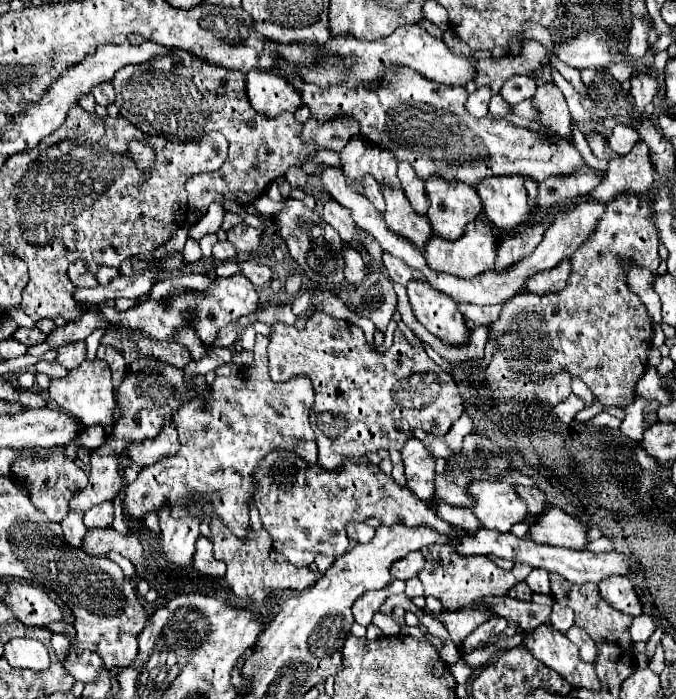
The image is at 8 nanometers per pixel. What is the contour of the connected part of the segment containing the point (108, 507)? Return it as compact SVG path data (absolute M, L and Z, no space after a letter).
M104 502L98 508L90 508L84 514L84 526L88 530L92 530L92 528L108 528L112 524L112 518L114 518L112 502Z

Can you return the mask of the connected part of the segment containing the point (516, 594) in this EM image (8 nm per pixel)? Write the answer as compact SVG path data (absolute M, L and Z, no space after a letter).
M522 582L520 586L514 586L510 592L508 592L510 598L516 598L516 600L530 600L532 598L532 590L528 588L526 582Z

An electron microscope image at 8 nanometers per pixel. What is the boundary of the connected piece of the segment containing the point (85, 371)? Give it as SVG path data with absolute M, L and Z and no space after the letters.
M94 360L94 362L82 362L78 368L70 370L66 378L52 380L48 388L50 398L64 408L66 414L78 418L84 426L92 424L102 424L104 428L114 426L114 408L116 408L116 398L114 398L114 386L112 386L112 374L106 362Z

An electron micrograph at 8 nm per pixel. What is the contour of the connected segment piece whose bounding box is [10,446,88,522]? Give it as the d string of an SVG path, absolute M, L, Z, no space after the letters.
M52 446L50 450L38 450L38 448L26 448L28 456L16 456L10 464L10 474L18 474L18 478L26 478L26 486L30 486L28 496L34 502L34 506L48 516L48 520L60 522L68 516L68 500L78 492L78 488L84 488L88 482L88 476L84 470L76 466L72 458L64 454L64 448Z

